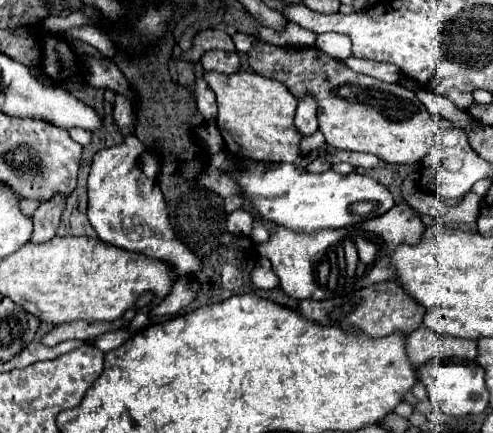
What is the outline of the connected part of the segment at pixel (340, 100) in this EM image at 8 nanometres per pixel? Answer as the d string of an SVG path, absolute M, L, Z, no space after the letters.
M258 40L248 52L248 64L256 74L282 82L294 98L312 96L318 106L320 132L330 146L368 152L384 162L422 162L428 154L428 134L436 128L432 114L414 92L400 84L386 84L372 76L356 74L340 60L310 46L282 48Z

